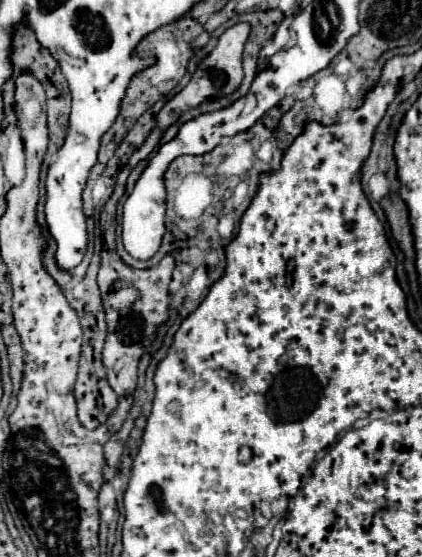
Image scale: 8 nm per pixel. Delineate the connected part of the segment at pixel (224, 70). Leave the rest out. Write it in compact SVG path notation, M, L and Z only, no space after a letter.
M238 23L238 25L234 25L234 27L230 27L230 29L226 29L222 33L222 37L218 39L216 49L198 65L196 73L192 75L192 81L172 101L168 101L164 105L164 109L158 113L156 127L170 127L170 125L174 125L180 119L180 113L184 109L198 107L206 99L218 99L218 97L230 95L230 93L234 93L240 87L240 83L244 79L242 49L244 49L244 43L248 39L248 33L250 33L250 25L248 23Z

